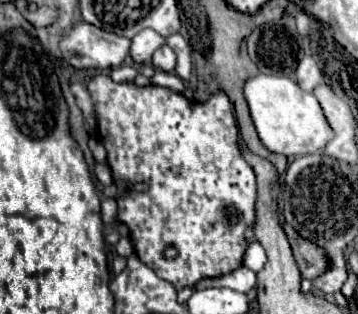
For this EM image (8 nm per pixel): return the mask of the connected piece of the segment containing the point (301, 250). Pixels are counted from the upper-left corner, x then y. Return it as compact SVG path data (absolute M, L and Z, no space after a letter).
M283 223L283 231L285 231L285 235L291 243L295 261L297 261L299 271L301 271L301 277L311 281L317 275L321 275L327 269L327 257L325 257L323 249L317 247L315 243L311 243L311 241L303 239L289 223Z

